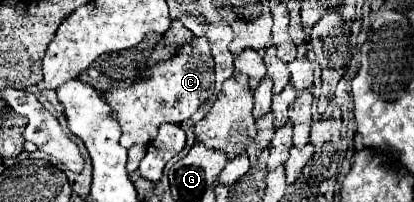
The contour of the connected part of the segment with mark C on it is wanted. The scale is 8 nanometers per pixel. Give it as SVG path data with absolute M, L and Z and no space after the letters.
M193 37L179 49L177 55L149 67L139 83L133 83L129 89L115 89L103 95L121 125L121 145L129 149L135 143L151 143L157 137L161 123L179 125L187 121L199 105L213 95L213 89L215 75L209 41L207 37Z

